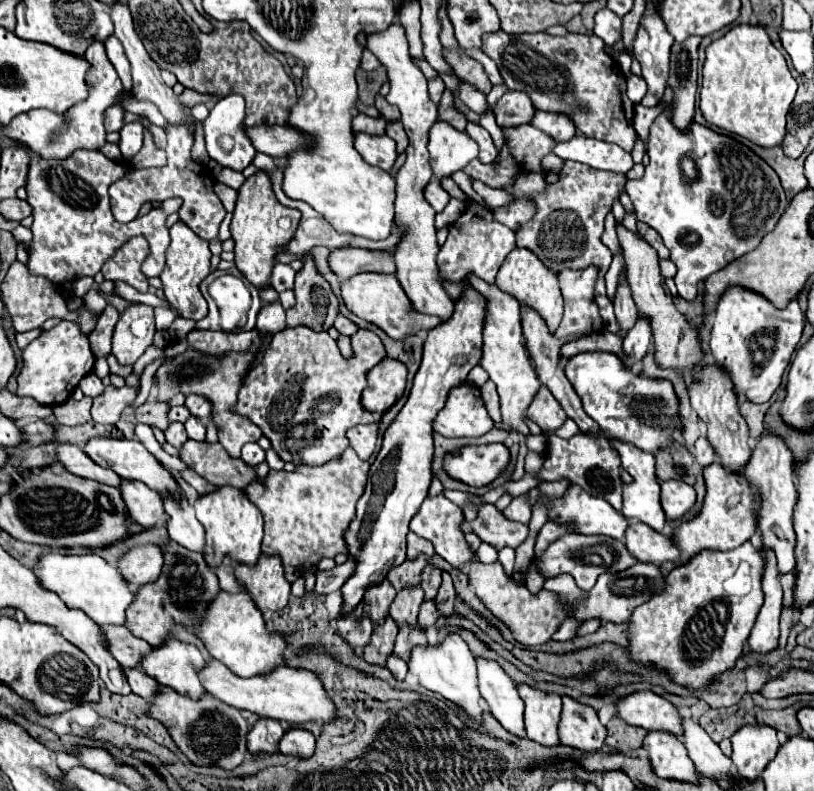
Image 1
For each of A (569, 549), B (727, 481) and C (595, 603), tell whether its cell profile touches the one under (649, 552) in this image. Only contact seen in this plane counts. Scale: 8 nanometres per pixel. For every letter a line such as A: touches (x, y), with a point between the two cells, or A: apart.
A: touches (629, 552)
B: touches (676, 548)
C: touches (650, 563)

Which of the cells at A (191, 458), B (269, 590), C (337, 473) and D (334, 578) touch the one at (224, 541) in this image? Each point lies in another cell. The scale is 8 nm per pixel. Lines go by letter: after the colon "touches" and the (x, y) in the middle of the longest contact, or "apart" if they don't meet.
A: touches (232, 486)
B: touches (247, 564)
C: touches (260, 514)
D: apart

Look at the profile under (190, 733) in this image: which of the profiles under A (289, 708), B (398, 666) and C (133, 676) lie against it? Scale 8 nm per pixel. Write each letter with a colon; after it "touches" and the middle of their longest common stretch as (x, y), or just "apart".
A: touches (224, 702)
B: apart
C: touches (155, 692)

